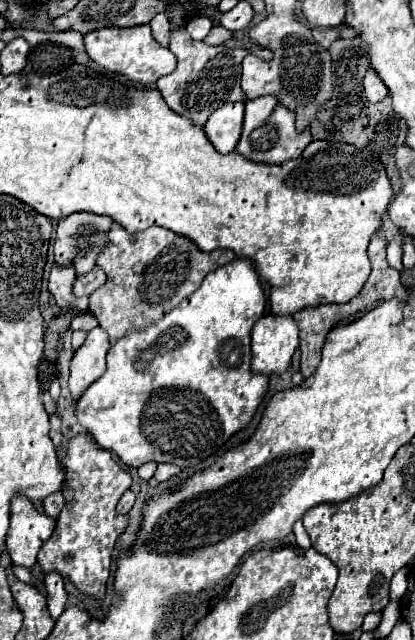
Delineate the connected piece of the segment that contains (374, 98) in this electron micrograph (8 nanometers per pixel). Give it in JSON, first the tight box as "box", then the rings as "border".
{"box":[364,68,388,104],"border":[[[368,68],[366,76],[364,76],[364,94],[372,104],[376,104],[376,102],[380,102],[388,96],[388,90],[386,90],[384,82],[380,80],[380,76],[376,76],[372,72],[372,68]]]}

